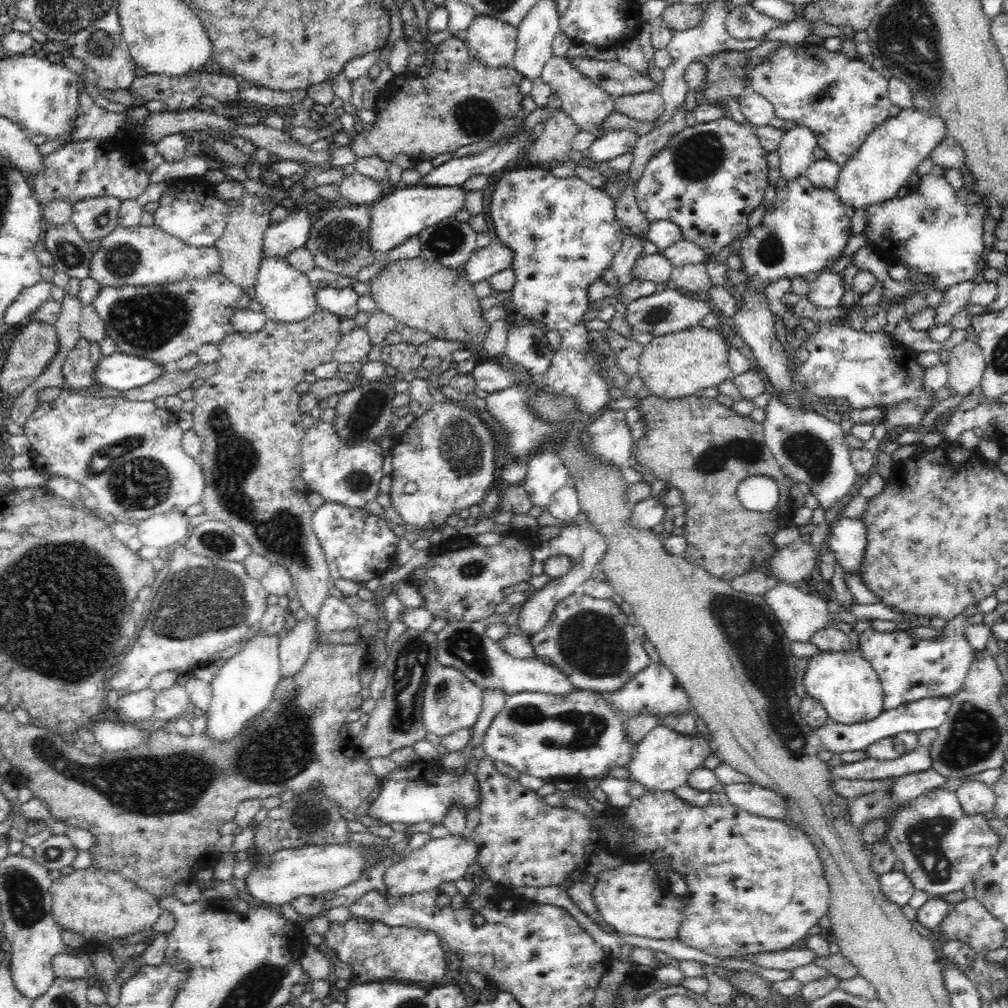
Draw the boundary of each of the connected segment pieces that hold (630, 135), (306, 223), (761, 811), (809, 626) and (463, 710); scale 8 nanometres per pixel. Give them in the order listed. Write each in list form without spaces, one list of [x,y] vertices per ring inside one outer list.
[[[632,129],[611,131],[598,138],[586,152],[590,153],[592,161],[606,163],[622,154],[632,152],[638,138]]]
[[[296,208],[296,212],[282,222],[270,224],[264,231],[263,255],[284,259],[290,252],[305,247],[312,222],[304,208]]]
[[[752,782],[724,785],[731,805],[754,816],[781,820],[786,818],[786,800],[773,790]]]
[[[790,584],[770,585],[763,598],[775,613],[779,624],[784,628],[786,639],[790,642],[810,642],[812,636],[821,629],[829,627],[837,629],[842,626],[842,622],[834,622],[830,617],[834,608],[830,600],[818,598],[812,594],[804,594],[796,586]]]
[[[439,665],[422,691],[422,718],[426,731],[439,737],[448,736],[463,728],[474,727],[481,713],[483,690],[470,681],[460,670]]]

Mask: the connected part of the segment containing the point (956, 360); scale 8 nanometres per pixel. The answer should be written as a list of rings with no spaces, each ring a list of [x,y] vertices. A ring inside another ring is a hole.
[[[964,340],[949,350],[947,387],[954,396],[966,396],[981,384],[986,361],[978,343]]]

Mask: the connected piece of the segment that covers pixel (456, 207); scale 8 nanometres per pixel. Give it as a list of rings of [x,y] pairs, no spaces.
[[[463,186],[394,188],[390,194],[372,204],[370,230],[367,231],[372,254],[382,263],[390,250],[404,244],[408,238],[420,234],[421,230],[437,222],[455,217],[462,208],[466,208],[466,194]]]

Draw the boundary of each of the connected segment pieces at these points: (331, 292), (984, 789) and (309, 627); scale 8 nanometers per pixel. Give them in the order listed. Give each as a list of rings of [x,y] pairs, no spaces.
[[[351,286],[346,288],[319,288],[315,294],[319,310],[327,310],[332,314],[350,319],[354,319],[359,312],[358,305],[356,305],[358,297]]]
[[[966,781],[956,790],[957,799],[966,814],[986,814],[993,810],[995,794],[992,785]]]
[[[308,617],[297,622],[292,631],[280,642],[278,659],[282,670],[282,678],[298,675],[304,667],[308,656],[317,648],[315,644],[319,621],[316,617]]]

